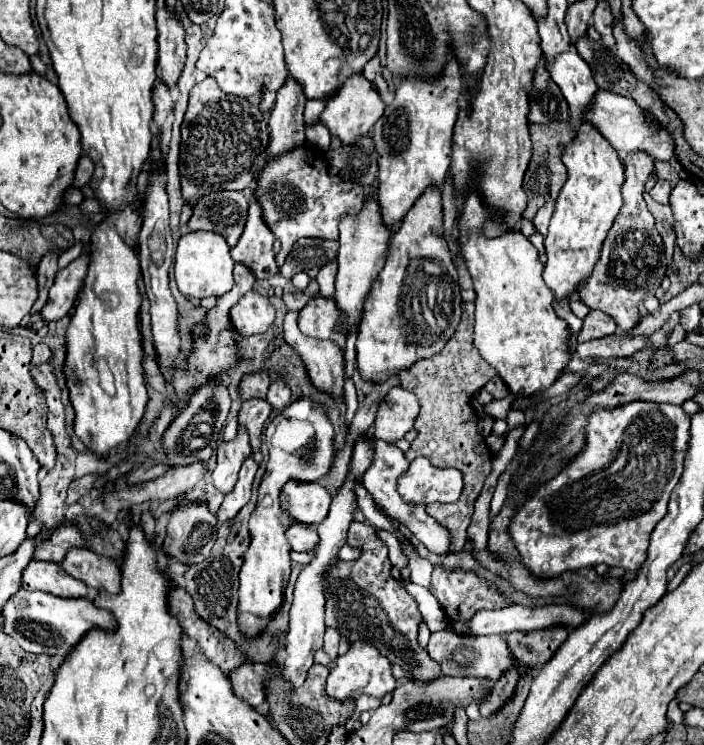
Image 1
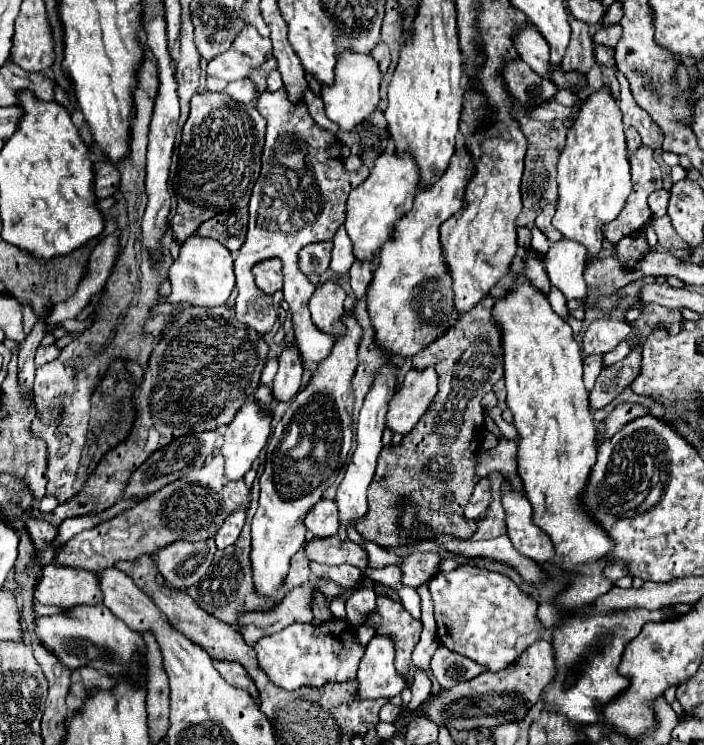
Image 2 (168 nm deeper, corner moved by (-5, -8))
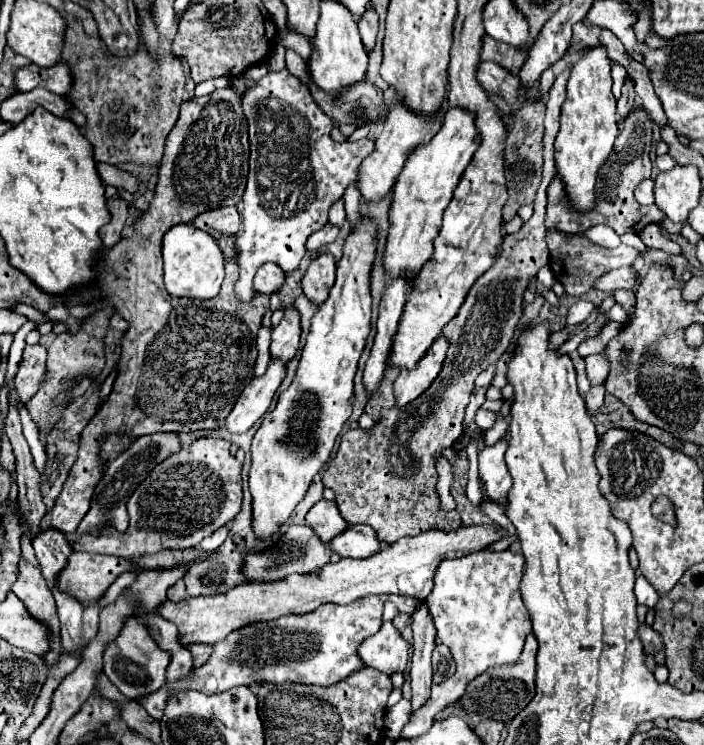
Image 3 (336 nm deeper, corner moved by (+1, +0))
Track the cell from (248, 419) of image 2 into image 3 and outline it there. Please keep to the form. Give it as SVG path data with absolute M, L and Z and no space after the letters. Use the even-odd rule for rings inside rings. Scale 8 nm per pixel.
M270 361L268 371L262 377L250 381L250 385L242 391L236 405L226 417L226 429L232 435L246 433L268 411L284 375L286 367L282 365L282 361Z

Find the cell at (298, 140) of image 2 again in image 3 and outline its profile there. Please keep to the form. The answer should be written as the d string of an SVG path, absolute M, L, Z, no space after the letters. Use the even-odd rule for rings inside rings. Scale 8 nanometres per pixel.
M286 69L278 73L268 73L262 81L256 83L254 89L246 91L244 97L244 113L250 127L250 173L248 173L248 185L244 191L240 215L244 219L244 227L240 237L236 237L236 263L240 267L240 279L234 285L236 299L242 303L250 303L256 295L256 289L252 285L256 269L269 261L279 264L282 270L288 274L296 271L306 249L306 239L322 229L328 223L328 211L332 203L340 201L344 197L344 191L354 181L354 173L358 171L358 165L364 157L368 157L374 149L372 139L360 139L354 143L336 143L330 137L332 131L332 119L314 105L310 91L290 75Z

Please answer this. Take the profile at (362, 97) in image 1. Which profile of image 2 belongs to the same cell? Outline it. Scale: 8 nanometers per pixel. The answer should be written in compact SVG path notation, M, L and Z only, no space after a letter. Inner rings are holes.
M352 51L336 53L336 77L332 85L322 85L320 89L328 119L338 123L344 131L352 131L356 125L360 125L368 115L374 113L380 103L380 79L382 73L372 55Z

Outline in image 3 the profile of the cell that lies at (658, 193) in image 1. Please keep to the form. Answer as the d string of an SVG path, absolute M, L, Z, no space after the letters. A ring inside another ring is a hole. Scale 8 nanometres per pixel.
M644 179L636 187L636 199L642 201L642 205L652 205L654 203L654 179Z

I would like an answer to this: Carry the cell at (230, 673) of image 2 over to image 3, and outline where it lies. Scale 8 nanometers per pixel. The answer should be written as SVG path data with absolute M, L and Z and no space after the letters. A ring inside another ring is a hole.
M190 645L190 651L194 653L194 667L204 665L212 655L212 647L210 645Z

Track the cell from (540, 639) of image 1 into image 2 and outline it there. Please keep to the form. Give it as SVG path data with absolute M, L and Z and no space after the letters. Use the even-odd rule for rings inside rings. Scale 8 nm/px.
M540 639L524 651L518 665L514 665L512 669L504 669L500 673L486 671L474 677L472 681L454 685L452 689L442 691L440 695L432 695L432 701L426 703L426 713L436 725L446 725L448 729L496 729L504 723L522 721L528 715L530 707L538 703L542 689L556 675L552 659L552 643Z

